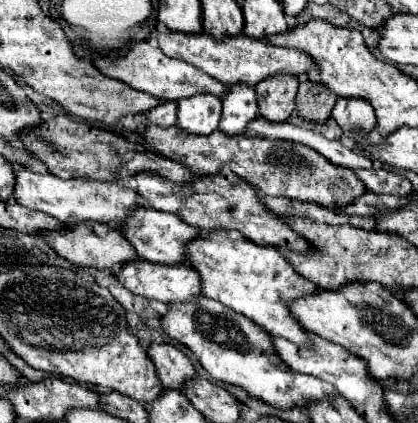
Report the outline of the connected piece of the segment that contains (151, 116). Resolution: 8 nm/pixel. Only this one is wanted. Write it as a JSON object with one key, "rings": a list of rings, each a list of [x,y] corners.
{"rings":[[[162,102],[156,110],[148,112],[148,126],[170,128],[176,124],[176,102]]]}

